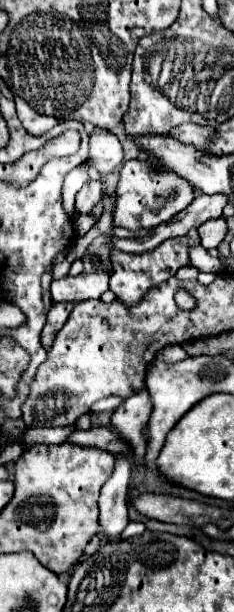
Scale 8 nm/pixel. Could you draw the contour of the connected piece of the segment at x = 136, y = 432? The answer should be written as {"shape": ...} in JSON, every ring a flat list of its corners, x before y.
{"shape":[[142,387,140,393,128,397,112,415,112,429,134,447,134,457,144,457,146,453,142,429,146,427,150,413,152,401,148,401,148,391]]}

